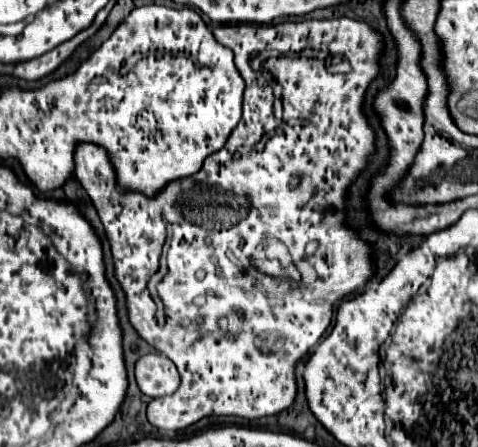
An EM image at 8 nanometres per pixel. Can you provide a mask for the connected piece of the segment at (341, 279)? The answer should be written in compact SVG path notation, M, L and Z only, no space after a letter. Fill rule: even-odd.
M339 17L339 19L311 19L311 21L301 21L301 23L293 23L293 21L285 21L279 25L255 25L255 23L245 23L245 25L219 25L213 29L215 39L229 47L235 53L235 65L239 69L239 73L245 77L245 97L243 97L243 117L241 123L233 129L225 149L227 155L223 155L223 149L209 155L201 167L201 171L197 171L191 177L179 179L179 181L171 181L167 183L159 193L155 193L153 197L147 197L139 191L121 191L117 185L117 173L115 167L109 161L109 153L95 145L95 143L83 143L79 141L75 147L75 177L81 181L81 185L85 187L85 191L89 193L89 197L93 199L93 205L97 207L97 213L105 225L105 233L107 239L111 243L111 253L113 253L113 261L115 261L115 275L121 283L121 287L125 289L127 295L127 307L129 307L129 321L131 325L137 329L137 333L151 345L155 347L159 353L149 353L143 355L137 363L135 363L135 379L139 389L145 395L151 397L165 397L165 399L153 399L147 407L147 419L151 425L155 425L157 429L165 429L165 431L177 431L177 429L185 429L191 423L209 417L209 415L239 415L243 419L261 419L261 417L269 417L269 415L277 415L285 409L289 409L295 403L297 397L297 377L295 377L295 367L299 363L301 357L305 357L311 349L311 345L315 345L319 341L319 337L327 331L329 323L331 323L331 315L333 315L333 307L337 307L347 295L355 293L357 289L365 287L377 273L375 267L375 249L369 241L361 239L359 232L350 228L345 224L345 202L347 201L347 189L352 182L359 177L361 171L369 165L371 157L377 153L377 135L363 111L363 101L365 101L365 93L367 93L367 85L371 85L371 81L377 79L379 75L379 57L385 49L385 41L383 35L375 29L371 29L365 21L353 21L349 17ZM261 51L277 51L279 55L269 57L263 61L263 69L257 71L251 67L249 59ZM265 73L269 73L273 77L275 83L279 83L283 87L283 99L285 99L285 117L287 117L287 125L279 123L273 117L273 89L271 83L267 81ZM291 175L299 175L301 183L295 191L289 189L289 179ZM261 237L278 237L278 239L292 240L287 241L289 244L298 244L303 242L304 245L309 240L317 240L319 247L315 255L309 261L311 265L315 265L317 278L313 281L313 285L305 285L299 287L301 281L289 283L289 281L277 281L273 277L267 277L263 273L259 273L251 261L249 261L249 248L252 248L251 241L261 241Z

